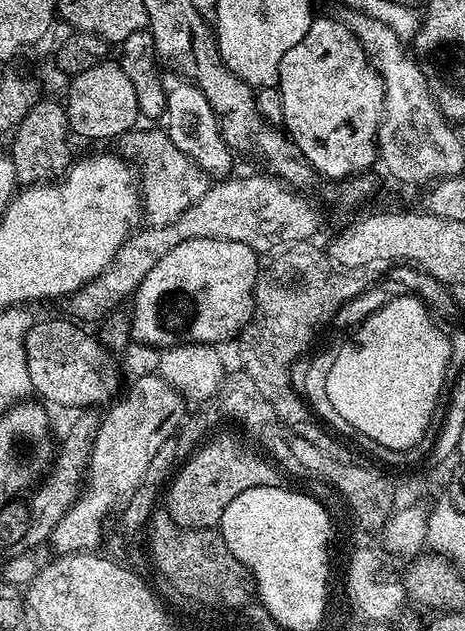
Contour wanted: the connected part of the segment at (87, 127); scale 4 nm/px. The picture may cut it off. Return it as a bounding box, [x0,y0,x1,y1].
[67,61,141,140]

